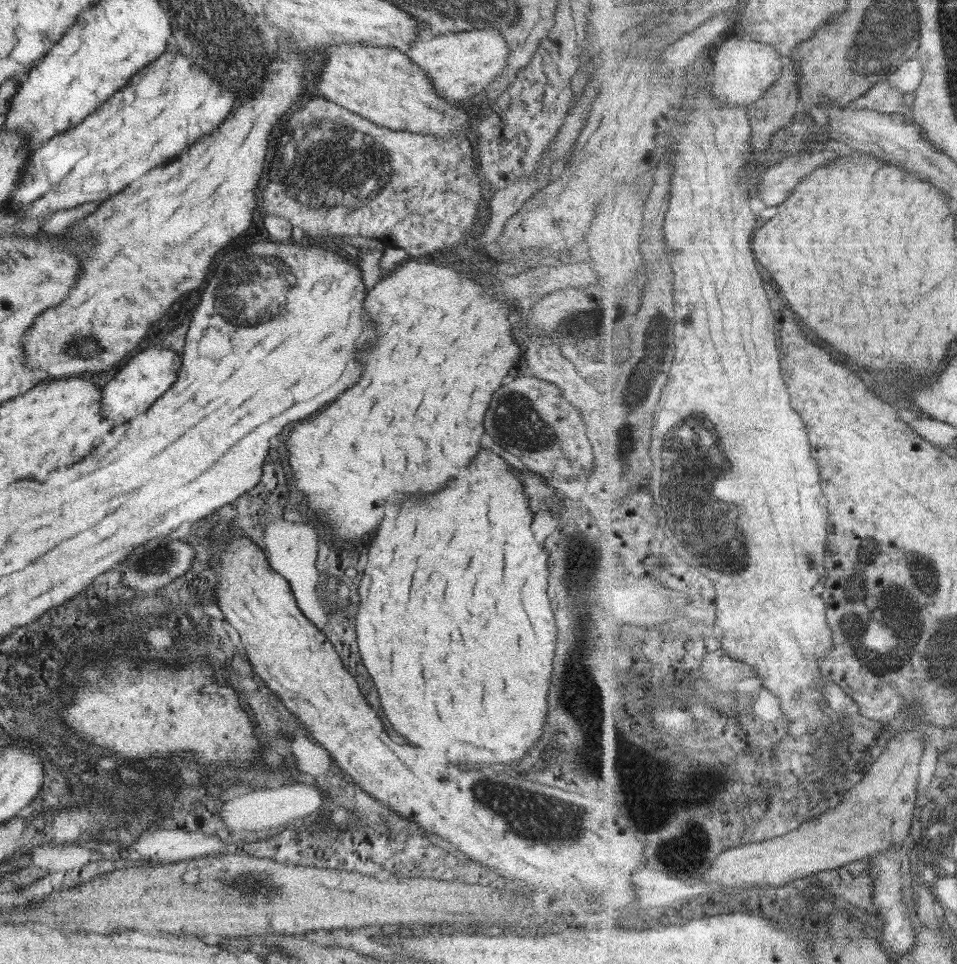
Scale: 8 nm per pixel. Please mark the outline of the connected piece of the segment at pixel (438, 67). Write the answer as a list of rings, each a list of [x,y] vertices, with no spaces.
[[[498,28],[446,33],[432,38],[420,38],[412,42],[408,57],[431,79],[436,93],[444,99],[469,102],[488,88],[494,79],[507,72],[510,44]]]

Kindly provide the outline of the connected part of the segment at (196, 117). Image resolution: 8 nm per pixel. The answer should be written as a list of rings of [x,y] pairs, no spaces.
[[[168,48],[165,53],[162,53],[156,60],[147,64],[144,70],[136,73],[124,87],[118,89],[114,95],[112,95],[102,106],[90,116],[86,117],[82,122],[78,123],[74,128],[69,128],[63,133],[55,135],[50,140],[46,141],[39,149],[32,152],[30,160],[26,162],[26,170],[24,170],[24,176],[22,180],[18,182],[18,188],[10,194],[10,200],[4,202],[4,206],[10,205],[10,203],[20,204],[24,206],[24,210],[28,213],[28,216],[36,217],[46,217],[50,218],[53,212],[56,210],[70,209],[84,202],[96,202],[96,200],[104,201],[108,199],[111,195],[114,195],[126,188],[134,180],[138,180],[141,176],[144,176],[150,170],[164,164],[168,163],[178,155],[182,154],[182,151],[186,150],[190,145],[196,143],[196,141],[201,140],[204,136],[211,134],[222,121],[229,115],[229,113],[236,106],[236,98],[238,97],[238,89],[236,87],[230,87],[230,85],[224,85],[222,81],[216,82],[214,77],[210,77],[199,64],[192,61],[188,55],[180,53],[178,49]]]

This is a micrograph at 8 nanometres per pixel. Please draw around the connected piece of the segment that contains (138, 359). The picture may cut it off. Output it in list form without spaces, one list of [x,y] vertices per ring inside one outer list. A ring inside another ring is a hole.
[[[156,346],[142,350],[129,362],[121,365],[114,378],[104,385],[102,415],[116,424],[146,412],[166,390],[171,390],[172,384],[178,380],[180,366],[182,366],[182,355],[174,350]]]

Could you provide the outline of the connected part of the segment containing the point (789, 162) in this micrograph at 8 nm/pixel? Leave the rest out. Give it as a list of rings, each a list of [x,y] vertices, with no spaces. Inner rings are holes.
[[[807,152],[785,157],[778,166],[763,167],[763,180],[758,186],[757,198],[768,206],[784,204],[792,196],[792,190],[802,183],[806,174],[818,170],[824,164],[830,164],[834,158],[826,158],[822,152]],[[818,154],[818,156],[812,156]]]

